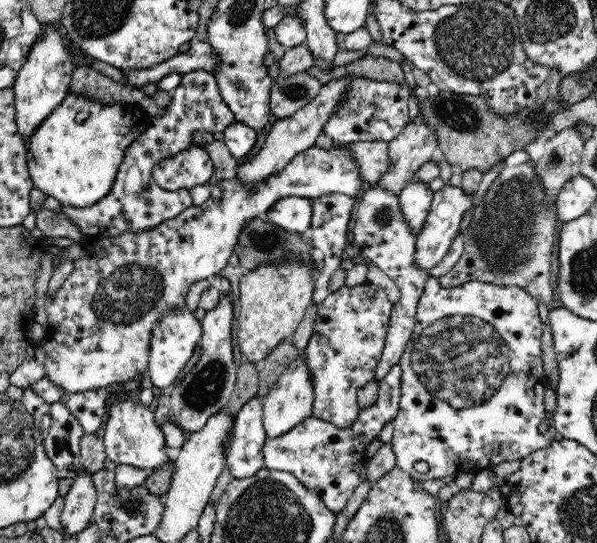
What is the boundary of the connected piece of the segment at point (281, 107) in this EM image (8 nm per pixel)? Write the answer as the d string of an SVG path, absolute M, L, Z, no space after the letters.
M307 72L280 75L274 79L270 89L270 113L277 120L292 117L296 111L315 99L323 86L321 81Z

